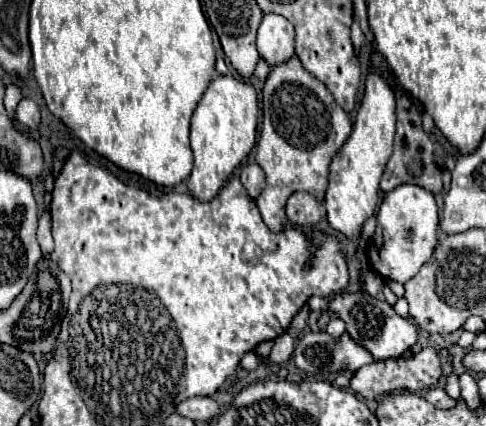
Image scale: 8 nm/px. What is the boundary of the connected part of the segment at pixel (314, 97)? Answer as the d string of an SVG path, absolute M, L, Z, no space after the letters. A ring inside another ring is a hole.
M297 56L289 58L283 64L273 66L263 86L263 128L261 128L261 138L257 142L257 152L255 152L255 160L265 170L265 176L267 176L265 190L255 202L265 224L273 232L281 232L285 228L285 202L293 192L311 192L317 200L325 198L329 164L337 154L337 150L345 144L349 134L351 134L351 120L345 114L345 110L335 102L327 86L303 68Z

